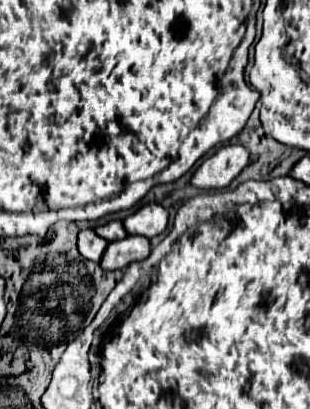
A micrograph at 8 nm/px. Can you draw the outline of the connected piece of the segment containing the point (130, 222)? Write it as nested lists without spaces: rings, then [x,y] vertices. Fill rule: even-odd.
[[[148,203],[124,219],[124,227],[130,235],[142,235],[148,239],[160,235],[166,229],[166,225],[168,225],[168,211],[158,203]]]

